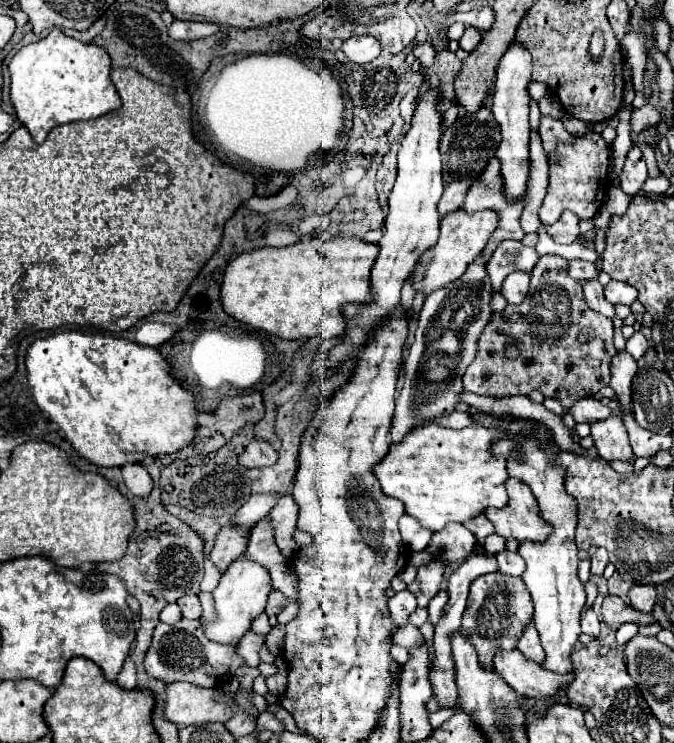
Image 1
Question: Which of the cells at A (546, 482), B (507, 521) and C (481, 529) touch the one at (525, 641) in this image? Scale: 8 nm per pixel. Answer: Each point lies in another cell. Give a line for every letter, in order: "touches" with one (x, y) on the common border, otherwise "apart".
A: touches (539, 639)
B: apart
C: apart

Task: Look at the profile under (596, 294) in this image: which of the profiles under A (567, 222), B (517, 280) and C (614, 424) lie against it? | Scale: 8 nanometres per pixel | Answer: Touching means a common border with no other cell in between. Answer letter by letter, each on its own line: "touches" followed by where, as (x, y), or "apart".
A: apart
B: apart
C: apart

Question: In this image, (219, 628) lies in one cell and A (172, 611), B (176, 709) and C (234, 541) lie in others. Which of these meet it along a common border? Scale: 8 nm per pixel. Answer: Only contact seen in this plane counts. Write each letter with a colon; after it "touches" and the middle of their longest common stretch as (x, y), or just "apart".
A: apart
B: apart
C: touches (231, 563)

